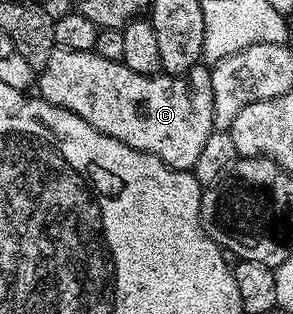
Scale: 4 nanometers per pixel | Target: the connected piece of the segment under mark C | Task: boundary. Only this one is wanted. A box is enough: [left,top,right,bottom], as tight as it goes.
[36,47,216,170]

